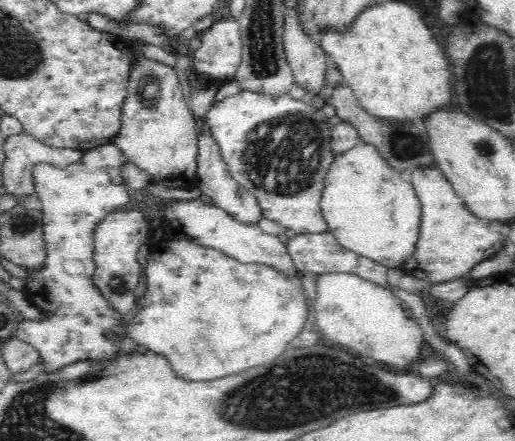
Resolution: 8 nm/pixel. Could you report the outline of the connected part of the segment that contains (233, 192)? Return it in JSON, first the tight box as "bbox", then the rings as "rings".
{"bbox":[195,123,264,225],"rings":[[[203,123],[203,127],[199,129],[198,181],[195,187],[209,195],[213,205],[227,210],[227,213],[230,213],[235,221],[247,225],[258,225],[259,221],[264,218],[263,208],[259,205],[258,199],[245,187],[239,186],[228,172],[227,164],[220,158],[219,150],[207,129],[207,125]]]}

